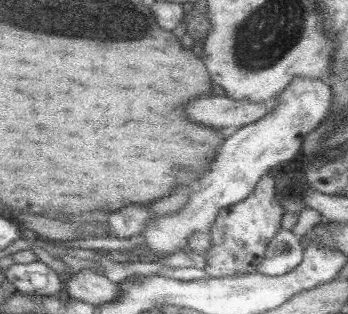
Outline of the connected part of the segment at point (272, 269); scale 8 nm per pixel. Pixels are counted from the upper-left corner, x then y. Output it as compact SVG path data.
M282 229L270 242L265 261L257 267L262 275L286 275L296 269L305 258L305 238L291 230Z

